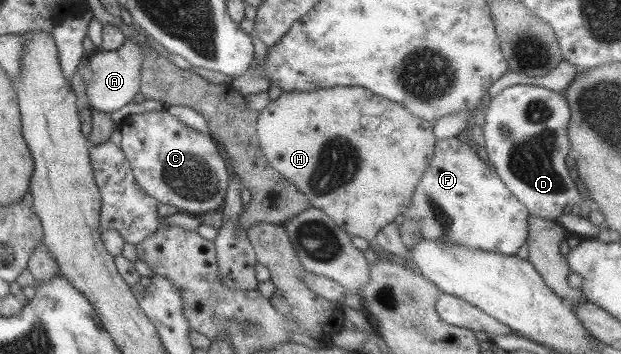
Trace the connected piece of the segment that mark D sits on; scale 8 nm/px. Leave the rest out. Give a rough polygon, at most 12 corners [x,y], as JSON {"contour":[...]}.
{"contour":[[516,84],[489,99],[488,161],[529,215],[585,218],[565,161],[561,92]]}

